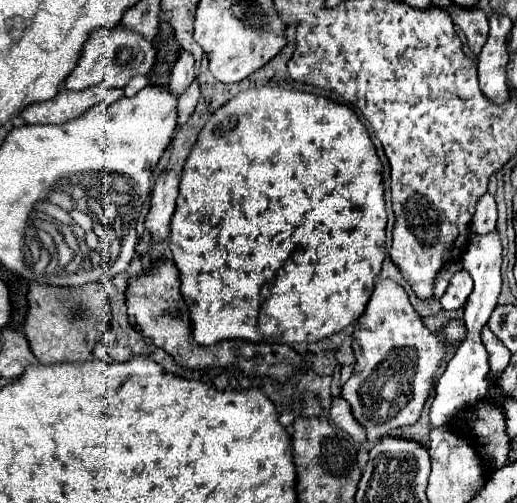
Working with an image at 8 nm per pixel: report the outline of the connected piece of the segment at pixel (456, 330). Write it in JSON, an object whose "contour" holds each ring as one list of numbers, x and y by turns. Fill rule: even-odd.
{"contour":[[451,320,449,332,445,332,445,338,449,338,449,344,461,342,461,340,465,340,465,336,467,336,467,328,459,320]]}

